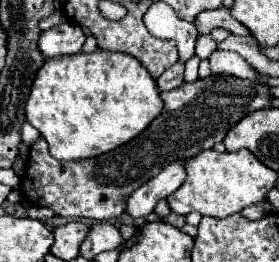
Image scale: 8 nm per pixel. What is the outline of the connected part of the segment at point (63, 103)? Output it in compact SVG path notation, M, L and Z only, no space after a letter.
M95 50L91 54L79 52L73 56L55 56L47 58L47 62L37 70L33 80L33 88L25 106L27 122L41 132L41 136L49 144L49 152L57 160L83 160L95 158L113 148L133 140L139 132L143 132L149 122L159 116L163 110L163 100L159 96L155 80L149 76L145 66L123 52Z

